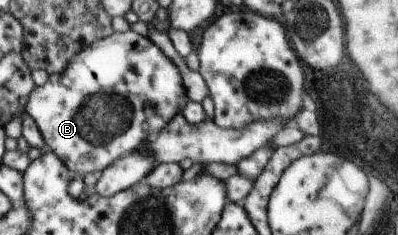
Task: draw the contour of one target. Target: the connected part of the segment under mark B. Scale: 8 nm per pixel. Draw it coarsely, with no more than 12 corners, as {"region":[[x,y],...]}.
{"region":[[129,29],[25,111],[71,174],[100,172],[186,107],[179,67]]}

